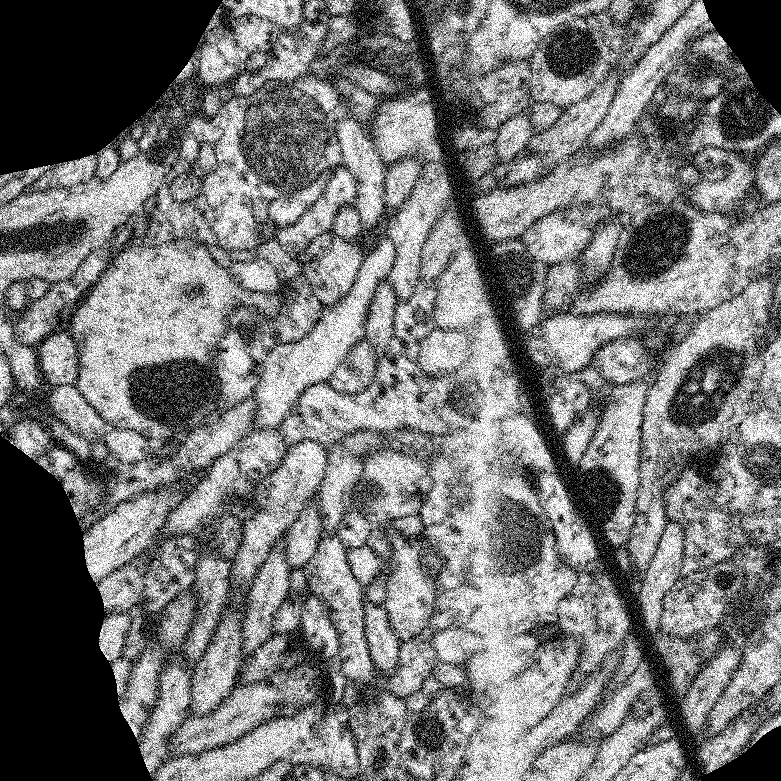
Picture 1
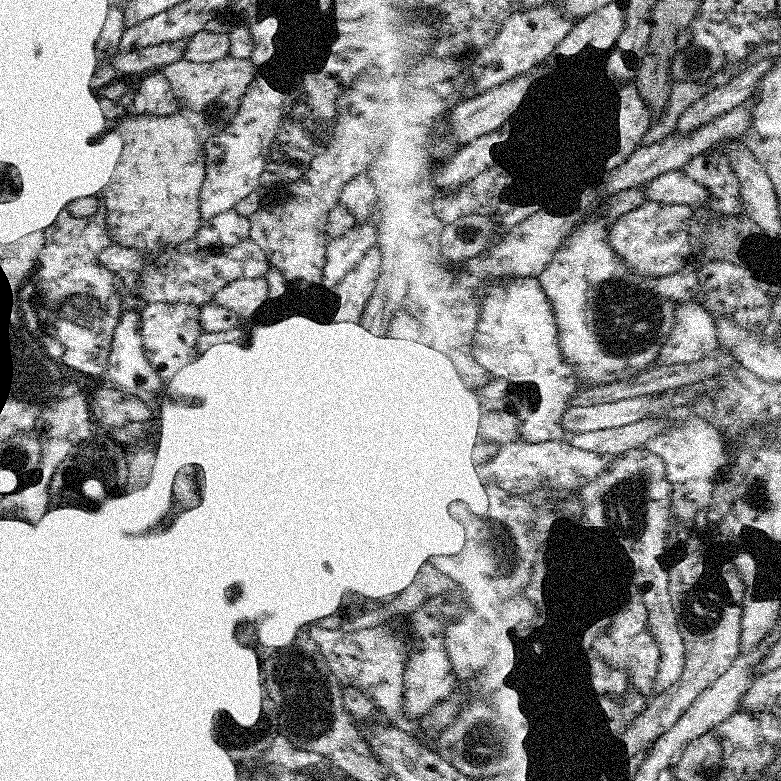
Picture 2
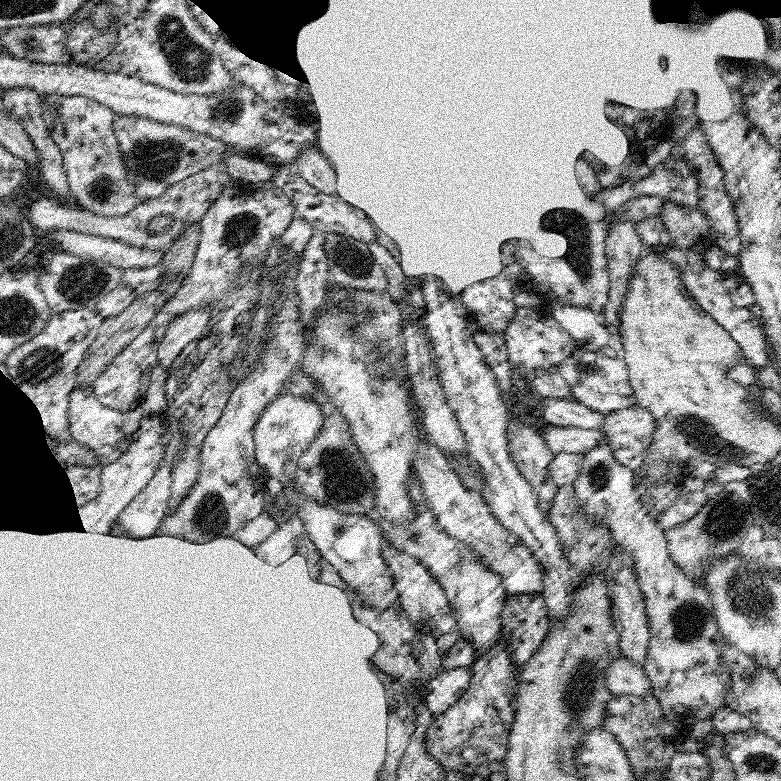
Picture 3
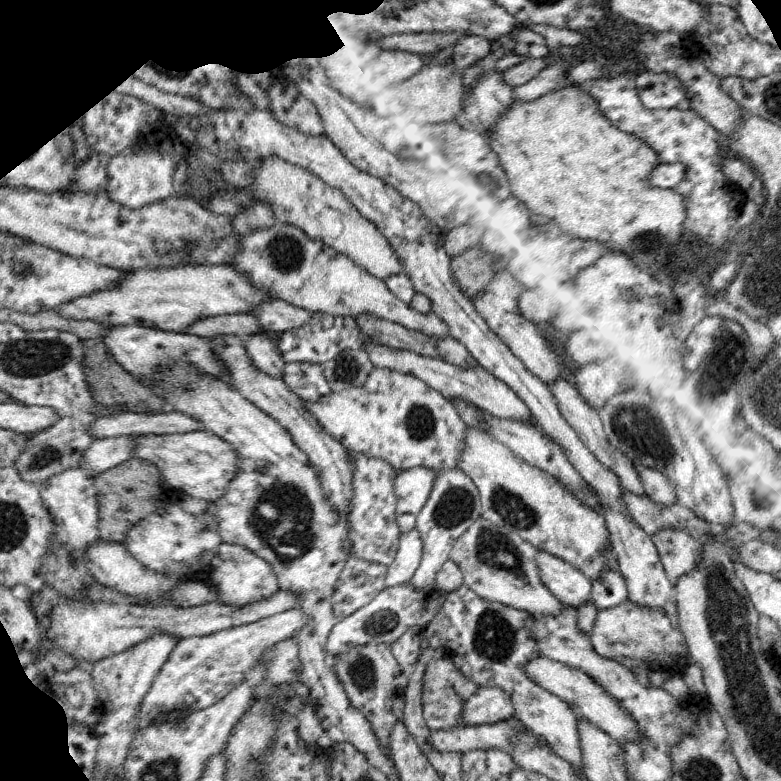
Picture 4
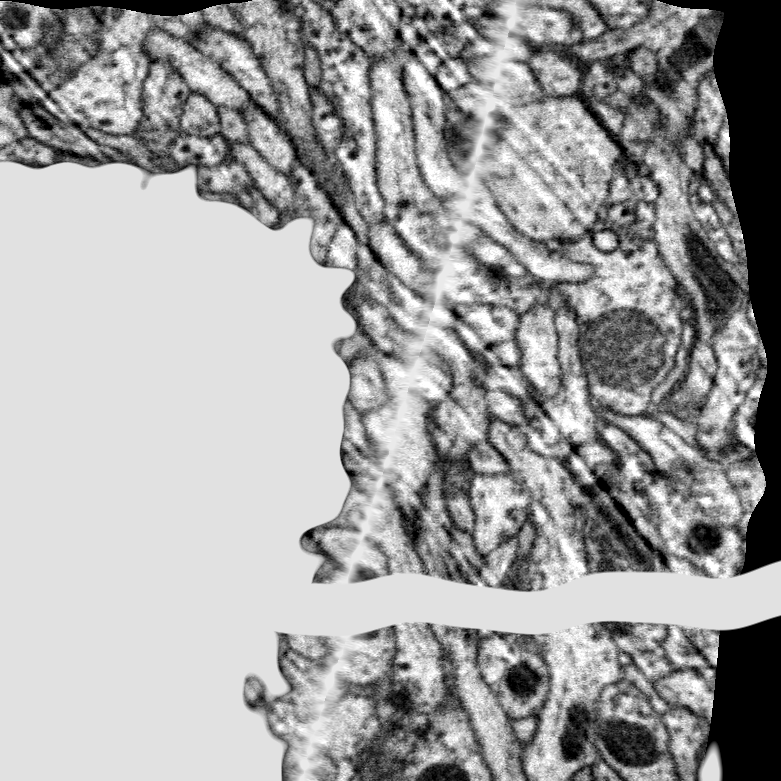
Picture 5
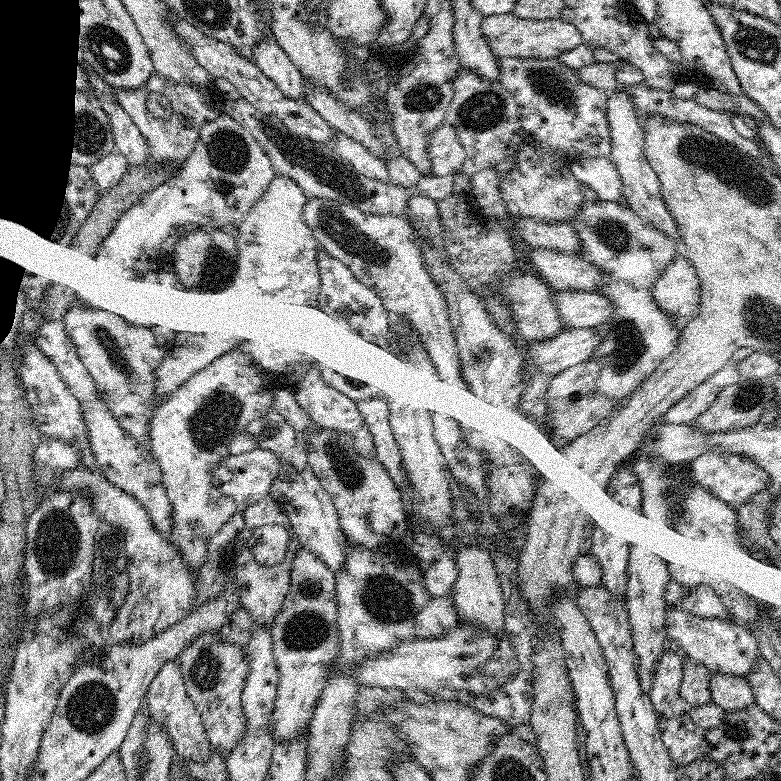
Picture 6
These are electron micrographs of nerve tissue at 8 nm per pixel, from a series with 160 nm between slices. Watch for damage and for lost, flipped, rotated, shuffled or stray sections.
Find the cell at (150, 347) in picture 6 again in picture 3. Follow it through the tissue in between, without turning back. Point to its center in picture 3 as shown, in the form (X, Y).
(109, 433)

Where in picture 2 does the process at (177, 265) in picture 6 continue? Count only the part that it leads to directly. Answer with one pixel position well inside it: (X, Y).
(652, 240)

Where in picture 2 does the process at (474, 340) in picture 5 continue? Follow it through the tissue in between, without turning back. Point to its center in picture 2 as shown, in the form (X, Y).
(245, 297)

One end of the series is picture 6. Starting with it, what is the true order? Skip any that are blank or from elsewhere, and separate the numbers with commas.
6, 3, 4, 2, 5, 1

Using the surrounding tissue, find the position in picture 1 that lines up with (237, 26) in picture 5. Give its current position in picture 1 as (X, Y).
(188, 654)

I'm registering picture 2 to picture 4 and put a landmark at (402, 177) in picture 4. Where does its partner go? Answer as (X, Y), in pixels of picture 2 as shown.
(278, 101)

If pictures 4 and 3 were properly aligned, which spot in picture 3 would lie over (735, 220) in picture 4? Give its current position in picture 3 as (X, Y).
(769, 428)

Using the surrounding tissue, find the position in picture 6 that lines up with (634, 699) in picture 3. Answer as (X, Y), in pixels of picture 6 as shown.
(611, 596)

